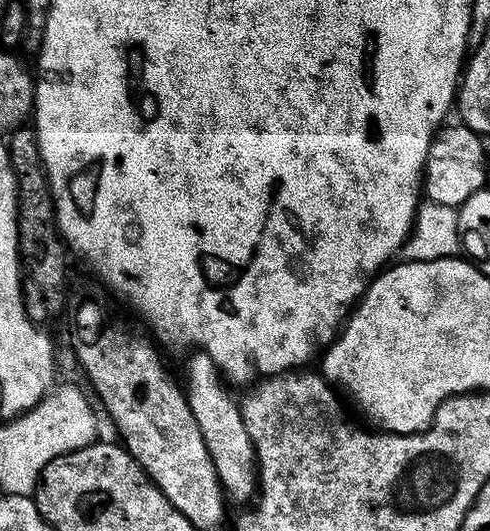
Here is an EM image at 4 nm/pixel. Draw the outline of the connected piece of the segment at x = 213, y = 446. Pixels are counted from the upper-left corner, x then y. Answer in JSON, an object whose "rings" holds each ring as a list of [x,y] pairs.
{"rings":[[[196,350],[195,355],[187,363],[187,383],[185,379],[185,394],[187,404],[201,429],[201,437],[205,437],[205,445],[211,454],[211,460],[215,471],[219,475],[219,482],[223,484],[226,494],[235,499],[247,499],[257,491],[257,460],[255,458],[255,446],[245,429],[245,421],[239,412],[239,403],[231,400],[231,395],[226,391],[224,380],[217,370],[215,362],[208,357],[206,351]]]}

